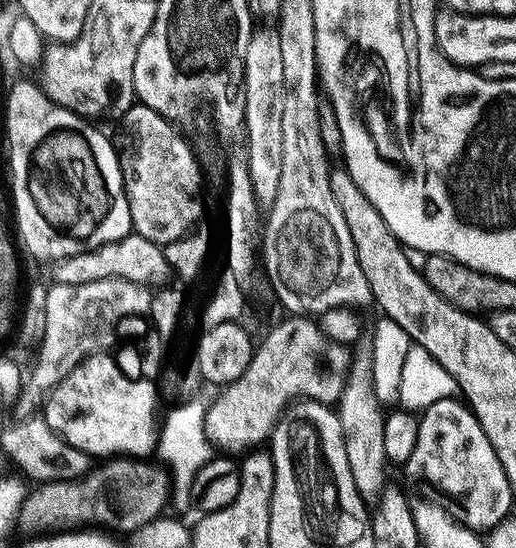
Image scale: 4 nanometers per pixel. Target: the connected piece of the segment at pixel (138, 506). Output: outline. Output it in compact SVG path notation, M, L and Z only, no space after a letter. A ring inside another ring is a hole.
M115 456L104 462L107 463L97 467L96 470L95 467L88 469L81 478L40 482L34 488L28 489L27 498L19 509L18 529L47 532L52 528L73 528L78 524L94 524L108 531L138 532L145 525L145 520L153 522L164 513L161 502L169 502L163 495L165 484L173 484L172 480L165 480L168 473L166 469L161 472L153 468L139 470L137 460L131 456ZM141 474L143 474L143 492L139 486Z

